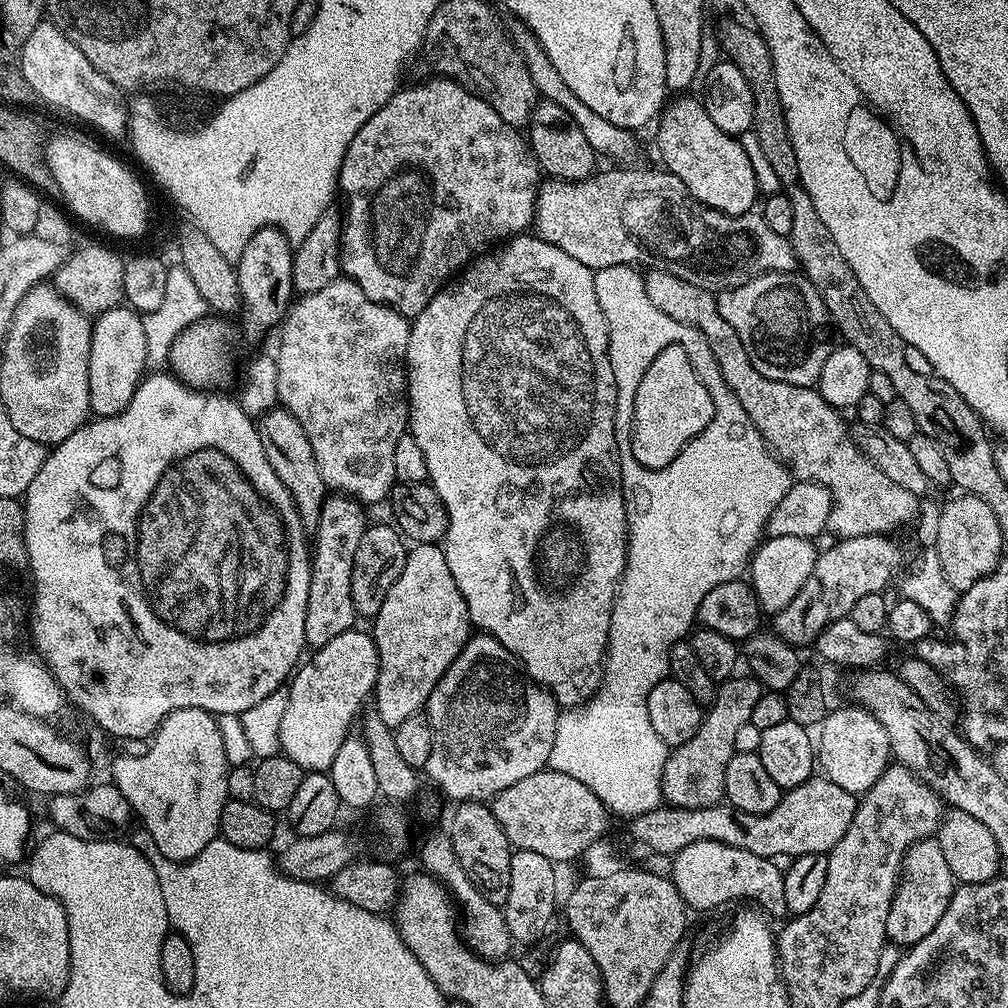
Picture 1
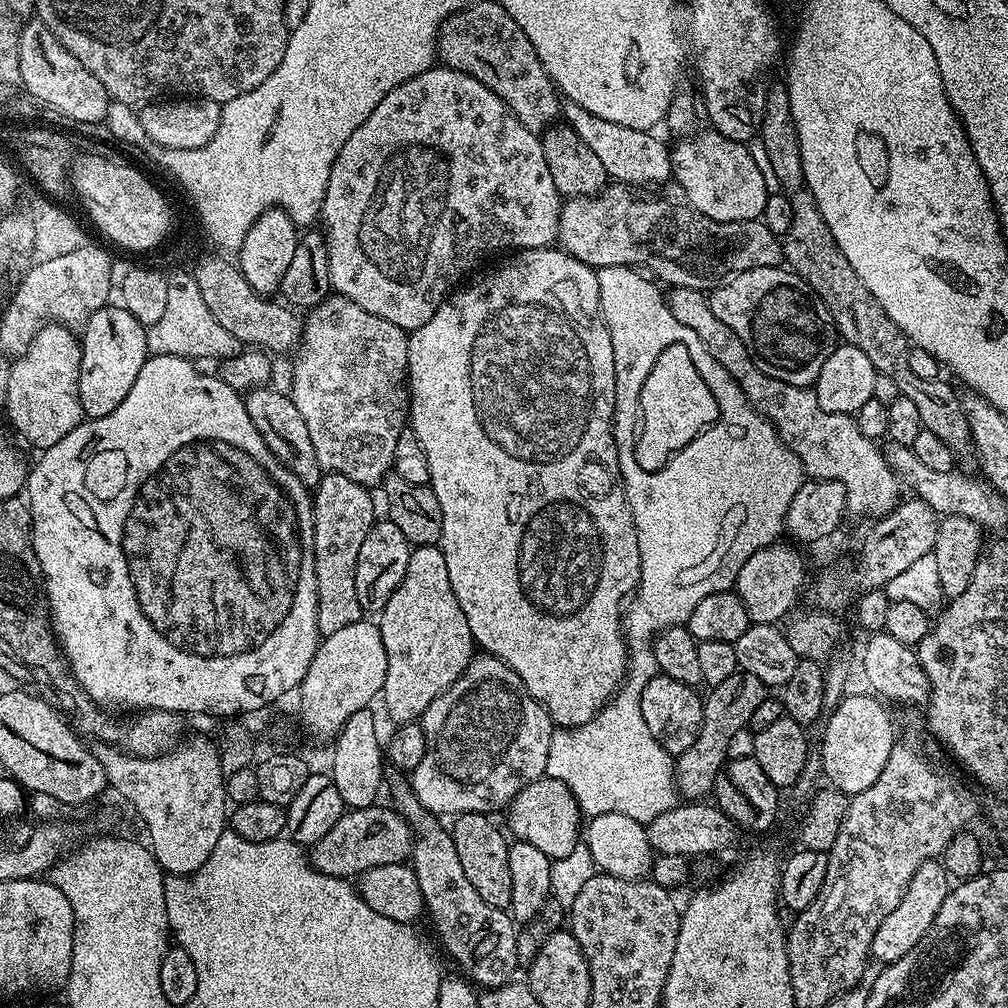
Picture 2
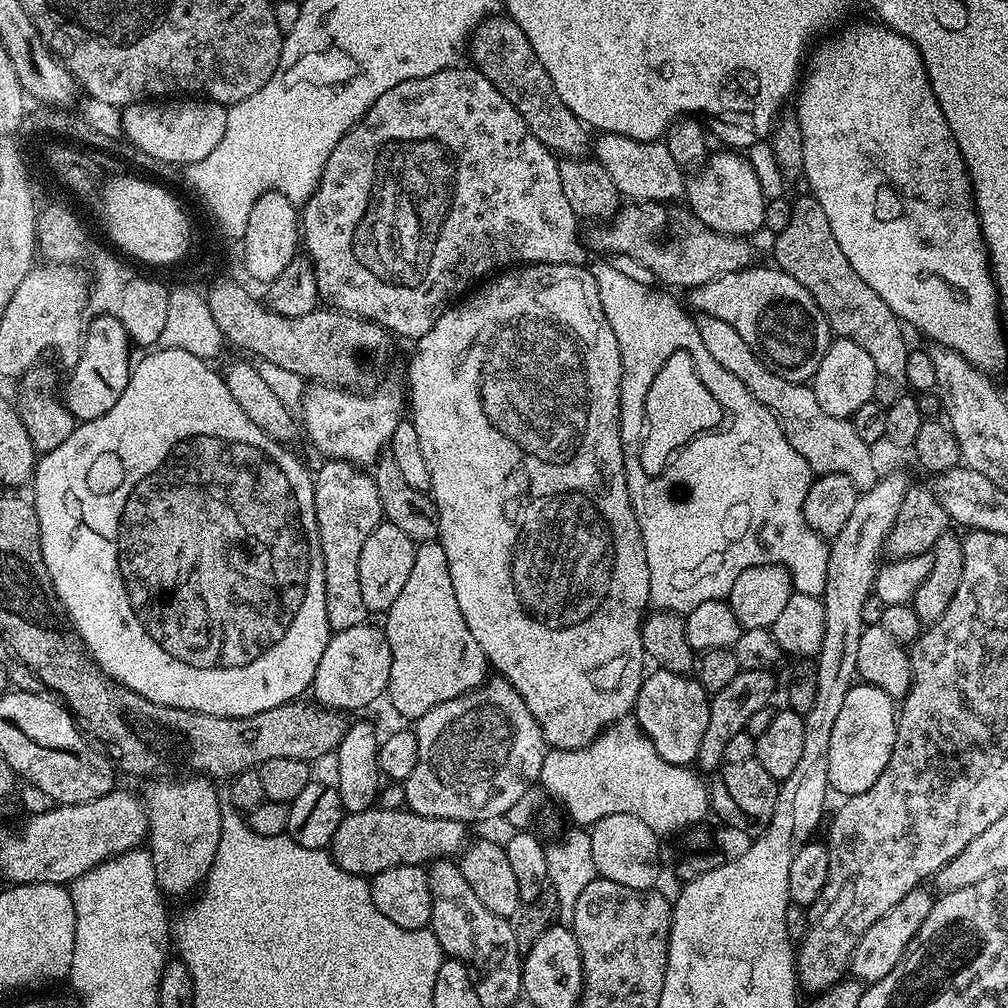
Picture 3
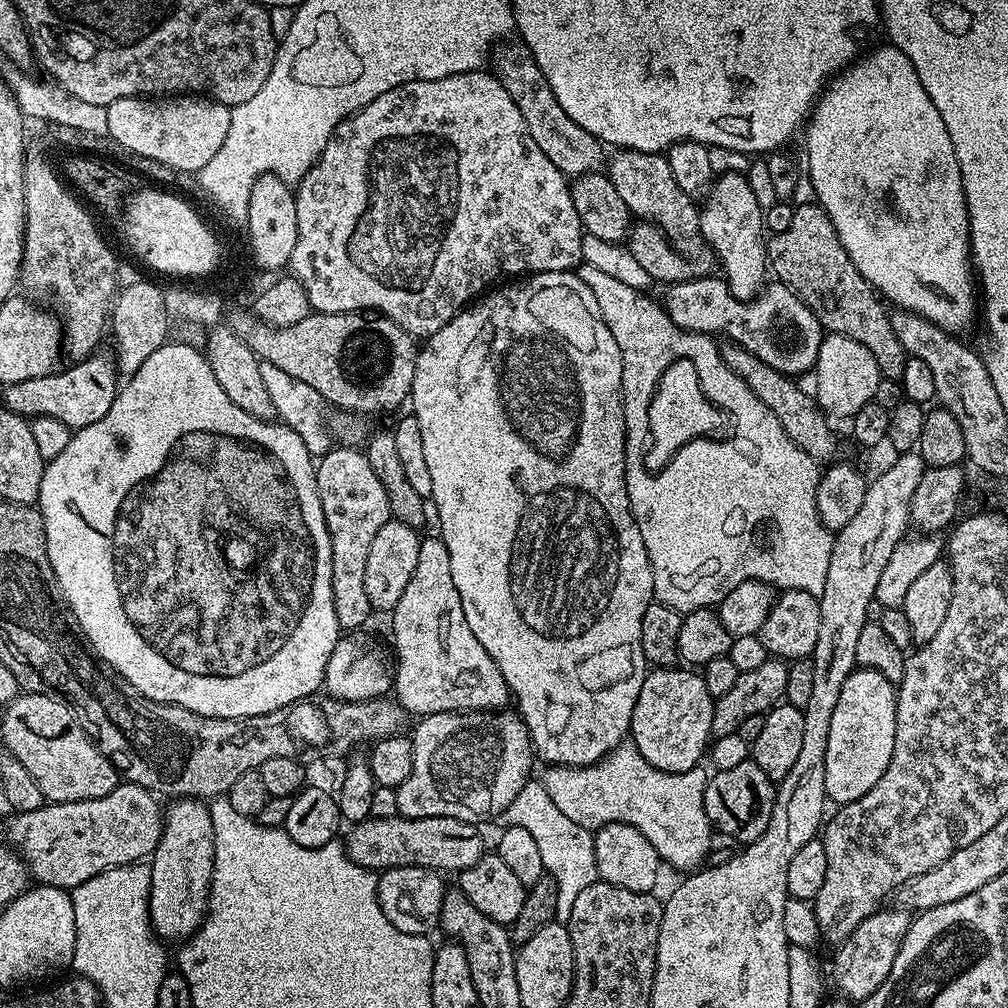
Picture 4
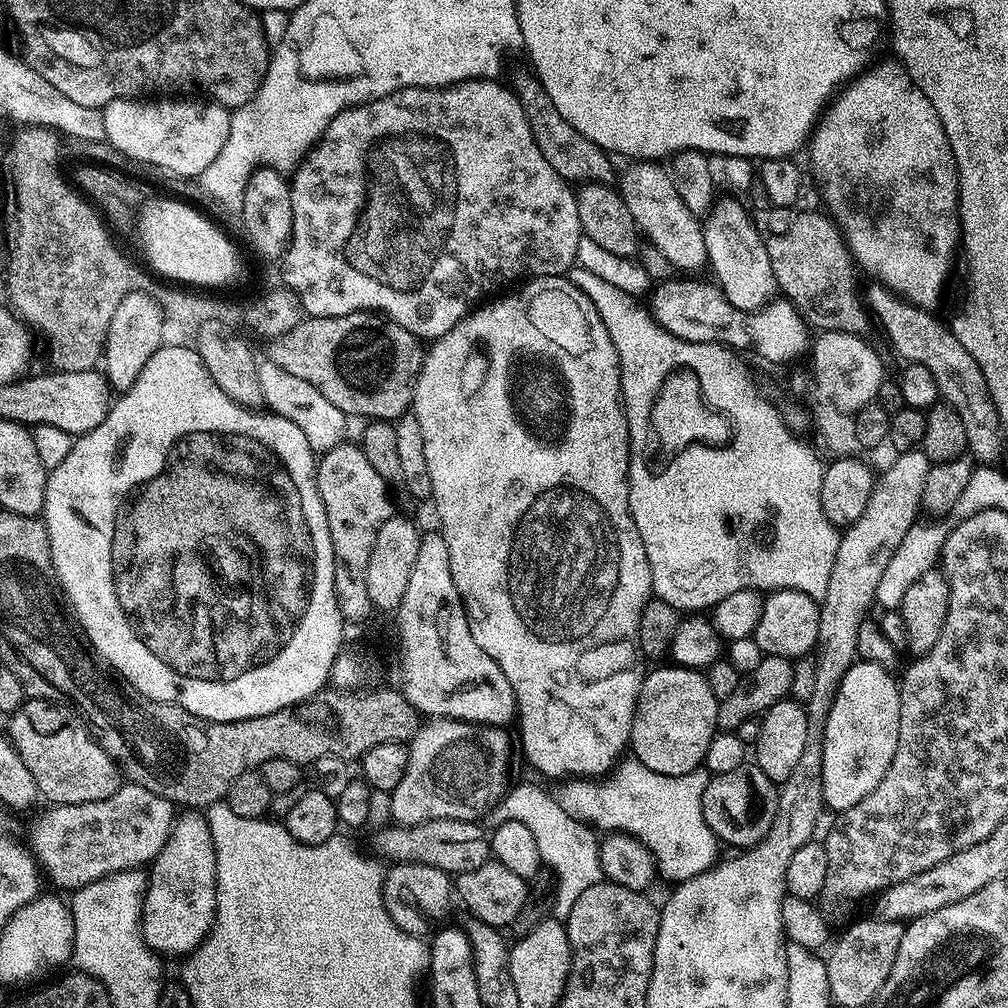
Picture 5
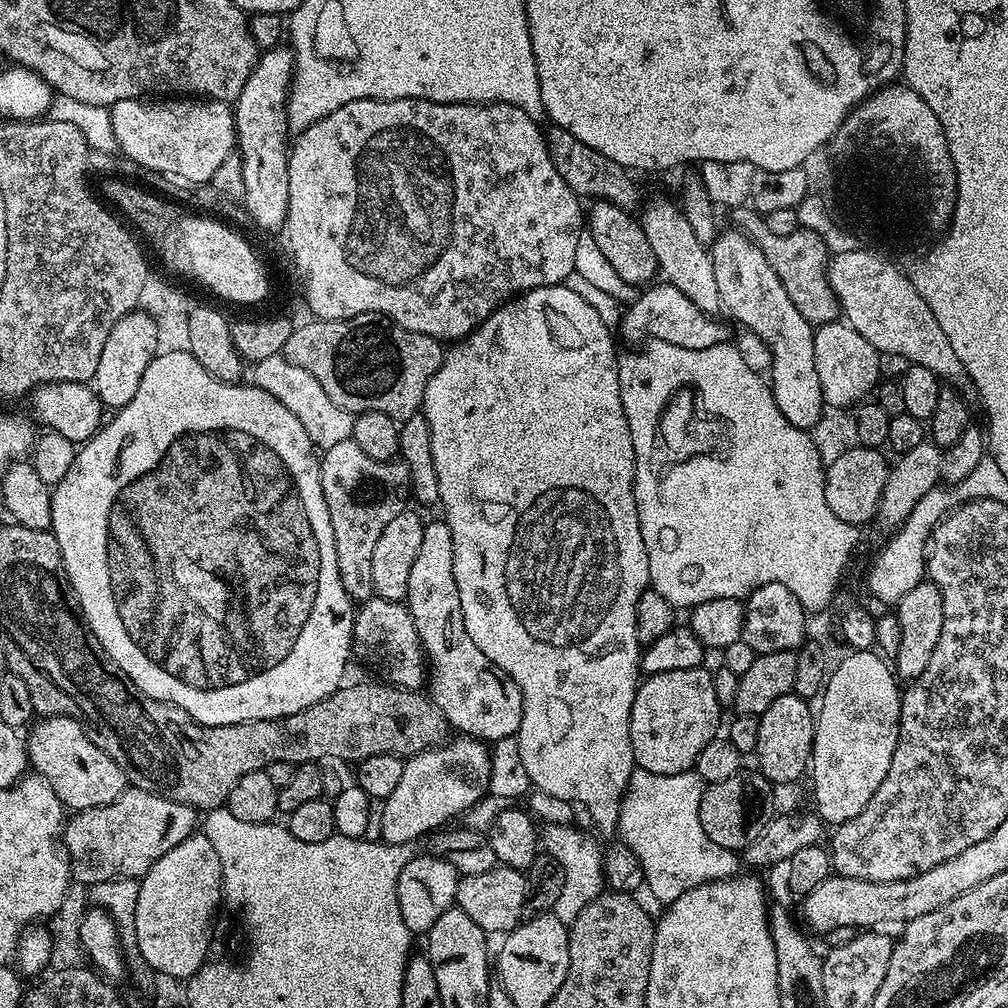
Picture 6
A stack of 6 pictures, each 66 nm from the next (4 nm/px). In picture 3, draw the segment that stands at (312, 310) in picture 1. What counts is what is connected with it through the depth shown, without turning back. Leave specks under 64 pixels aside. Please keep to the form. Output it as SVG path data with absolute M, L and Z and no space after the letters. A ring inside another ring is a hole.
M385 379L379 386L371 389L367 394L350 392L346 388L334 388L330 384L313 383L305 391L302 403L302 428L312 439L312 444L321 452L321 457L329 460L345 460L357 466L372 466L381 459L380 452L392 443L392 435L400 420L406 416L406 388L396 380Z

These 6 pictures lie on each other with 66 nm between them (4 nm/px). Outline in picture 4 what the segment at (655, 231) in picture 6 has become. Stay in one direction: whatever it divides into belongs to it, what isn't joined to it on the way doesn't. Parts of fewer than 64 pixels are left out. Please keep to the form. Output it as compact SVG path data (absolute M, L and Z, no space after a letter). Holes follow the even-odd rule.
M627 150L613 151L606 164L606 175L614 182L614 190L618 190L622 202L626 202L628 211L633 217L640 216L636 218L656 225L673 245L689 253L702 248L700 208L697 201L678 186L674 180L673 171L670 170L670 162L664 154Z

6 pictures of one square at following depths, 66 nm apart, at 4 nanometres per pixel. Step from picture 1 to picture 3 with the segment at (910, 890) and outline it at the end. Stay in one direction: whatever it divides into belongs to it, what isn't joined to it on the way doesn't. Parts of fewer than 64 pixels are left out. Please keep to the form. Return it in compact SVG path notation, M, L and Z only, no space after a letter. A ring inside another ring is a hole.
M921 886L910 890L910 894L902 898L902 902L886 910L886 914L882 914L882 918L874 922L874 926L870 926L868 932L862 934L862 938L858 938L858 946L854 946L850 965L851 975L855 979L865 985L877 984L879 980L886 978L886 974L890 974L890 970L894 970L894 966L898 966L910 942L916 937L918 930L922 930L922 922L926 922L926 917L930 915L934 896L926 889L927 887Z

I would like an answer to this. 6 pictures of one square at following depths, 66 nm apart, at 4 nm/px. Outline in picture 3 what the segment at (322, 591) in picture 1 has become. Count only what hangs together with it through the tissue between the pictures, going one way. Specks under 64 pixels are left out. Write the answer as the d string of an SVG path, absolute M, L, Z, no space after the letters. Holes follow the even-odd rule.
M345 460L323 461L320 469L315 469L314 510L318 522L318 538L322 546L322 566L324 567L324 581L326 582L326 618L332 632L350 630L350 626L358 626L369 619L370 613L366 602L362 602L362 585L358 583L358 558L362 558L362 546L370 534L382 522L384 511L382 502L378 498L378 486L371 475L368 476L363 467L351 464Z

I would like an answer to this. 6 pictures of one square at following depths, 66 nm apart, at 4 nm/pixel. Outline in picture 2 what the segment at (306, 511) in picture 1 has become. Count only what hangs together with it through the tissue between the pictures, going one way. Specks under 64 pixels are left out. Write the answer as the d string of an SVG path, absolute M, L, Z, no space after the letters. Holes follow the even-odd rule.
M267 386L250 389L244 396L246 414L250 414L250 422L254 422L254 430L262 434L262 442L302 482L309 490L314 490L320 485L322 469L318 462L318 454L314 454L314 445L310 443L310 434L306 430L306 421L302 418L298 406L294 406L291 395L279 392L274 387Z

